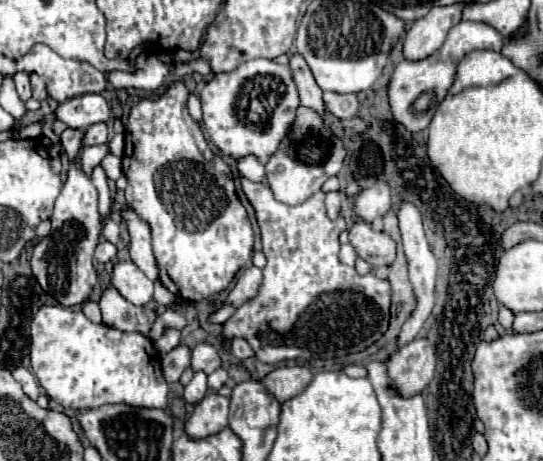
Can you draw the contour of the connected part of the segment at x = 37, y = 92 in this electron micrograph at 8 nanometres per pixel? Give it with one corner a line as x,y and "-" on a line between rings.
32,73
32,75
30,75
30,81
32,81
32,97
34,97
34,99
46,99
46,97
48,97
48,93
46,93
44,81
42,81
36,73

